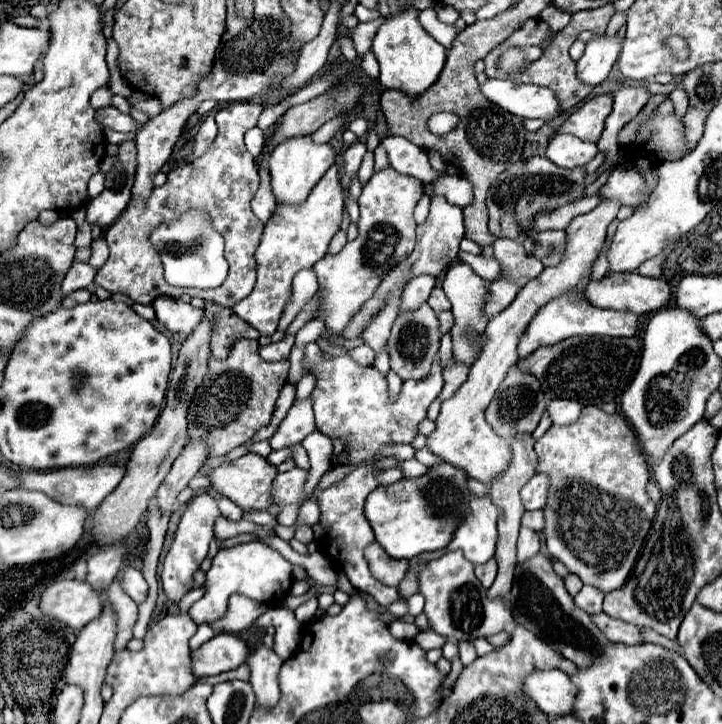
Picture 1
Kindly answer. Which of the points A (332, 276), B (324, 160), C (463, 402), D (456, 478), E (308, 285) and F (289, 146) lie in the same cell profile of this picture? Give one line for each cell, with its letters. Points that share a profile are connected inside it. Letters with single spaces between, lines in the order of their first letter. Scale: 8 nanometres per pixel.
A
B F
C
D
E

